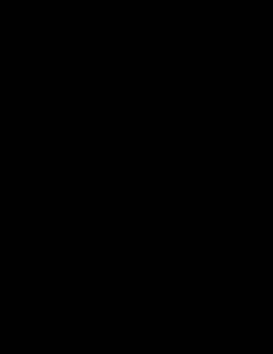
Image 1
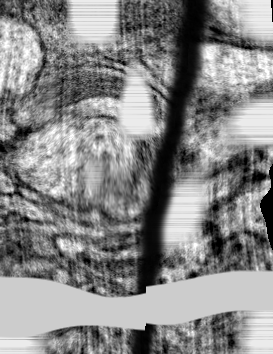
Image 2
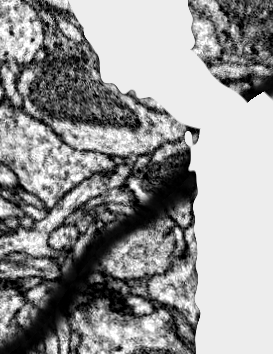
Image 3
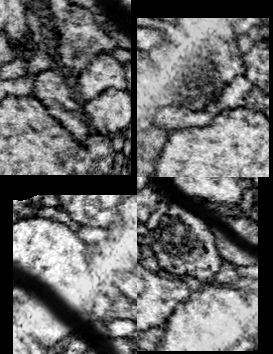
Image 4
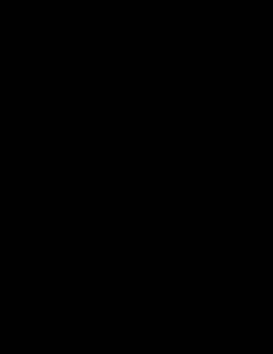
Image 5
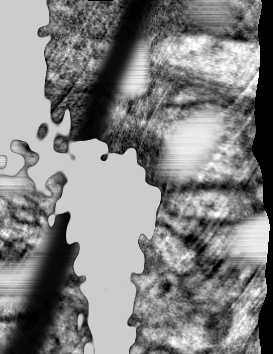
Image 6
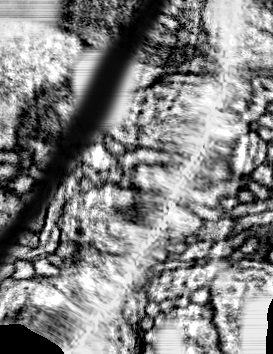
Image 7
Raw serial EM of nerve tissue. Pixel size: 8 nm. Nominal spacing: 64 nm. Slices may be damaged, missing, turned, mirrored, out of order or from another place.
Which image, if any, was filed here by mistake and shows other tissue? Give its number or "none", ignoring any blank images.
4

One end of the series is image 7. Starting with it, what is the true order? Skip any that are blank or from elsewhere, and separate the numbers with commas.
7, 2, 6, 3

